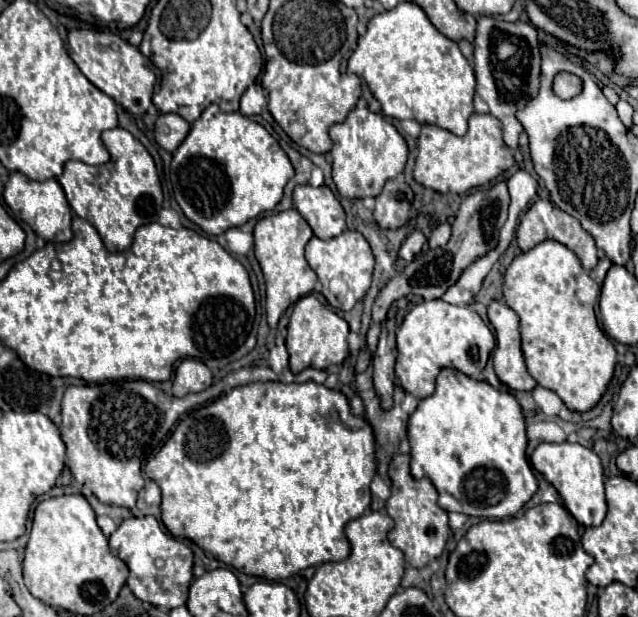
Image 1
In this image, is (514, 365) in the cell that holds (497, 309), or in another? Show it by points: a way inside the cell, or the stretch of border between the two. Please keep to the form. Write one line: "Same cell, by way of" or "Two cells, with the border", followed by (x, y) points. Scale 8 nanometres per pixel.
Same cell, by way of (506, 334)

